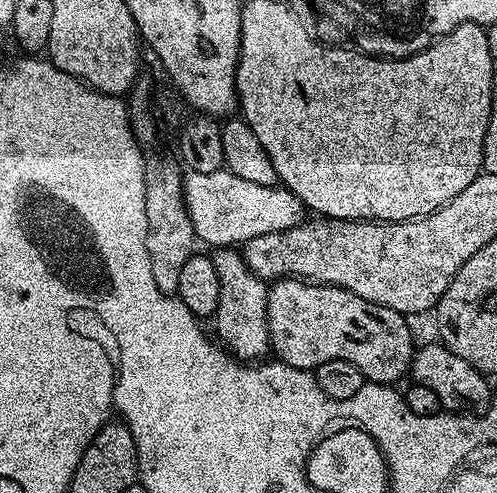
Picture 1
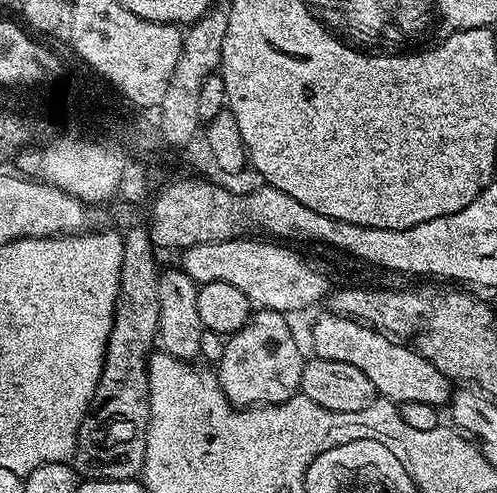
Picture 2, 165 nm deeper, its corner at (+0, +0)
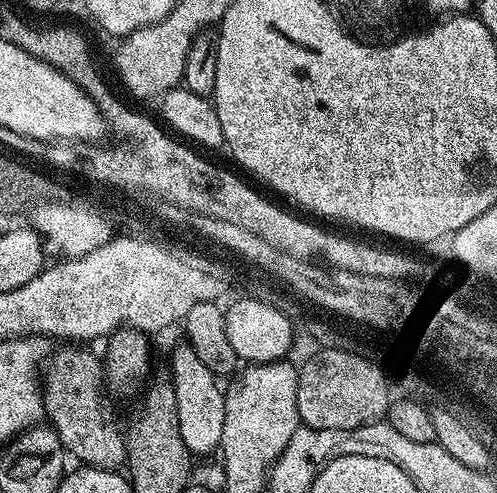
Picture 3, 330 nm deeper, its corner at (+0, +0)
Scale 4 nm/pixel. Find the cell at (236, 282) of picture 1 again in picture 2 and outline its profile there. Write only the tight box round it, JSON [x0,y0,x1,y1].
[218,308,306,408]

